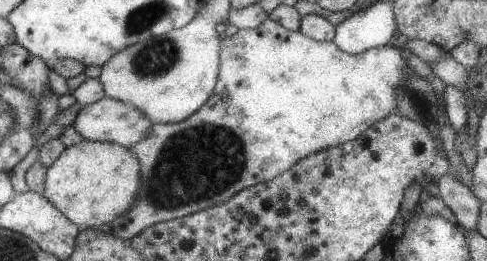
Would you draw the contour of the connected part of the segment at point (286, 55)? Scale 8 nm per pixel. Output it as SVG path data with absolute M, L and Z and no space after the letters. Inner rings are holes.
M266 18L258 27L235 31L231 37L222 36L219 52L219 76L217 77L215 91L212 93L212 96L205 101L204 105L201 105L200 109L197 109L197 112L194 112L192 116L181 122L153 124L151 132L143 140L137 141L128 148L140 165L141 181L135 203L124 215L119 215L116 219L109 221L107 224L102 224L95 229L103 234L111 234L113 238L130 241L151 225L188 216L194 212L211 208L213 205L221 204L241 189L273 180L273 177L289 170L298 160L306 156L319 152L321 149L333 148L337 145L345 144L347 141L355 140L362 132L371 127L373 123L395 112L395 87L401 82L404 75L409 72L409 69L405 67L404 58L403 51L387 45L376 46L359 54L347 54L341 52L332 42L311 40L300 32L284 29L283 26L273 22L270 18Z

